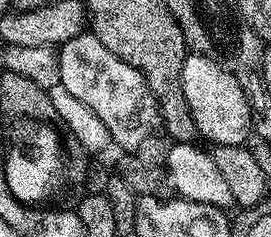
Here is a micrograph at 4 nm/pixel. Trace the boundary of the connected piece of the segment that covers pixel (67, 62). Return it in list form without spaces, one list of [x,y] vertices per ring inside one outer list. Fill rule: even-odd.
[[[83,32],[63,43],[59,47],[57,59],[61,77],[60,86],[67,88],[67,92],[71,92],[71,96],[76,96],[81,103],[87,104],[87,108],[91,108],[91,112],[95,112],[95,116],[99,116],[99,120],[103,120],[112,145],[114,147],[122,146],[120,149],[125,152],[140,151],[140,146],[152,136],[153,129],[158,129],[159,126],[157,101],[141,72],[131,68],[131,64],[119,60],[119,56],[115,56],[115,52],[103,48],[103,44],[99,44],[99,40],[91,32]]]

